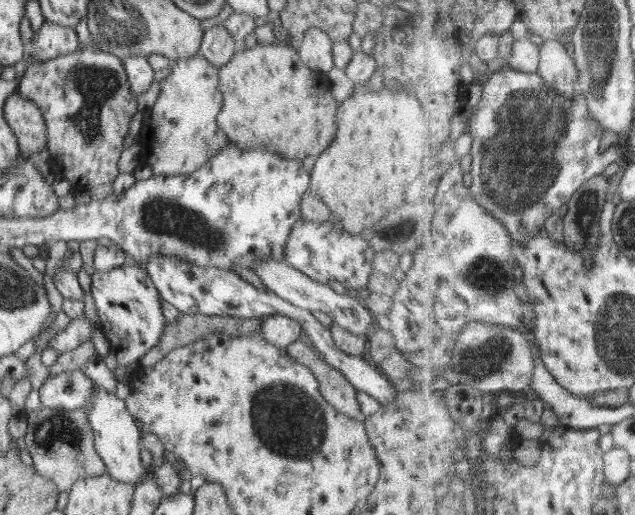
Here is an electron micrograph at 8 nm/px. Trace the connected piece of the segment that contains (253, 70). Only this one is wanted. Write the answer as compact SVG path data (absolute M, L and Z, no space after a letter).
M258 43L254 48L244 47L236 51L232 59L230 59L226 65L222 66L219 72L218 83L219 90L223 95L223 106L221 107L220 113L217 115L217 124L219 125L219 129L227 135L230 144L238 145L241 149L252 148L255 146L255 137L255 141L262 141L264 145L278 149L278 153L290 155L290 158L294 155L294 157L300 157L300 160L303 160L305 157L310 157L310 155L318 157L324 149L326 149L326 145L330 145L330 142L334 139L337 130L336 114L340 103L336 101L335 97L330 92L329 87L331 83L327 79L326 74L318 70L309 69L304 65L304 62L302 62L302 59L297 53L296 47L287 45L286 43Z

